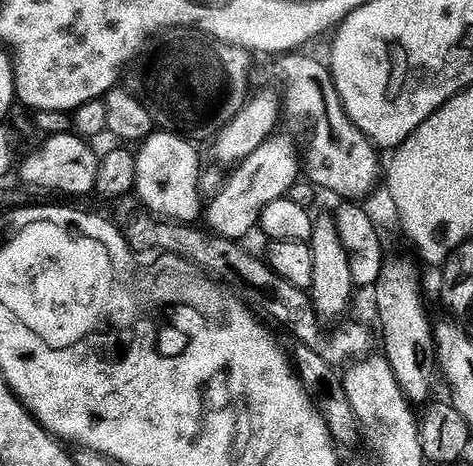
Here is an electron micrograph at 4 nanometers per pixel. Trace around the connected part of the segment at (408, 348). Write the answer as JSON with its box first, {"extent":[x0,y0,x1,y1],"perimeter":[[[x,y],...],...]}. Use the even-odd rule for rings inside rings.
{"extent":[375,263,435,407],"perimeter":[[[386,263],[377,280],[375,292],[377,317],[381,320],[379,337],[383,342],[383,356],[389,361],[391,371],[395,371],[395,379],[406,401],[414,406],[418,405],[417,407],[424,406],[434,396],[435,331],[433,327],[429,327],[421,291],[407,266]]]}

